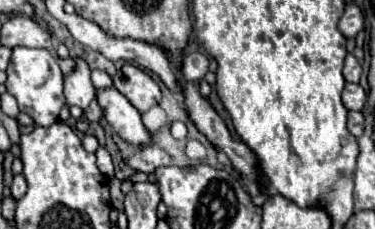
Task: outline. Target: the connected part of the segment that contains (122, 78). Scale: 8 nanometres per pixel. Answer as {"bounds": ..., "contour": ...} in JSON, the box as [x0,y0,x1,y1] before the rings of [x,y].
{"bounds":[113,63,161,113],"contour":[[[125,63],[113,77],[115,89],[119,89],[135,107],[139,113],[145,113],[153,105],[161,101],[161,89],[159,85],[145,75],[139,67]]]}

